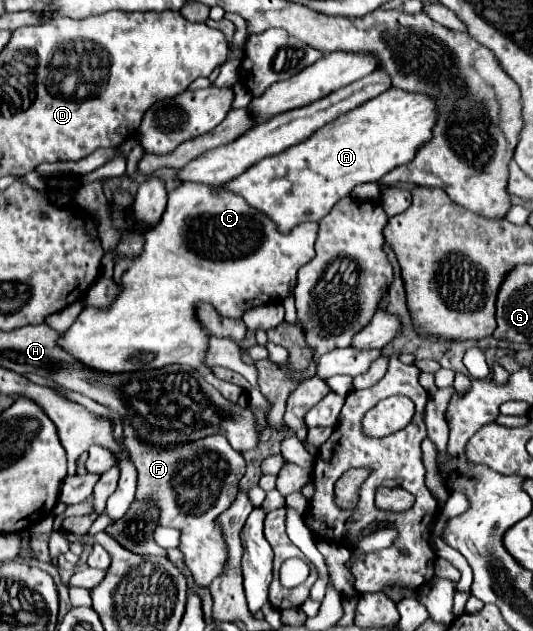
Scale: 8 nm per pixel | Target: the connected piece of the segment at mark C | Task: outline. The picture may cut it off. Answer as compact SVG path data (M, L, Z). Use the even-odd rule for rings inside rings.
M184 181L168 193L168 205L160 221L144 229L144 249L136 257L118 257L114 279L122 285L118 301L108 311L86 307L74 325L64 333L62 347L74 353L78 361L98 371L122 373L160 369L172 363L200 369L206 365L206 349L210 335L196 317L196 307L208 303L220 317L242 319L248 303L282 303L296 287L296 273L314 257L318 225L300 223L290 233L278 231L272 219L250 207L240 195L222 185L202 185Z

